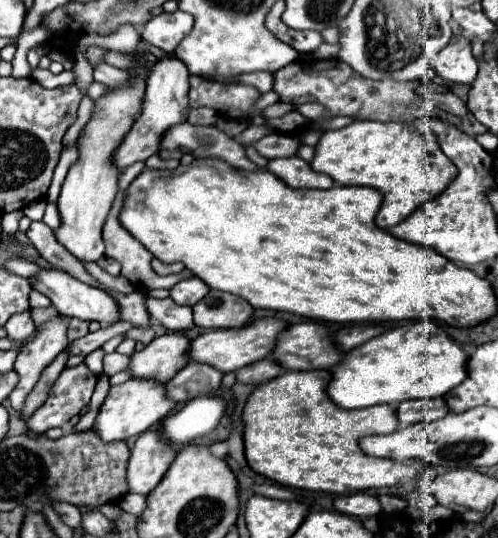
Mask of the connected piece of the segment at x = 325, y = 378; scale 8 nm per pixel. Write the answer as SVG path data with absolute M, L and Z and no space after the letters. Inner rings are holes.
M286 371L286 373L278 375L276 379L260 385L248 397L248 403L242 413L242 419L246 423L244 425L244 445L246 445L248 465L256 473L260 473L280 485L296 487L296 489L348 495L348 493L358 493L358 491L366 491L366 489L392 487L406 478L406 482L411 480L411 494L416 480L408 478L410 471L408 473L409 469L406 469L404 461L396 464L396 461L392 461L392 459L364 455L358 445L358 441L362 437L394 433L398 429L396 409L392 405L374 405L374 407L356 409L356 411L342 409L336 403L332 403L326 393L330 377L332 377L330 371Z

